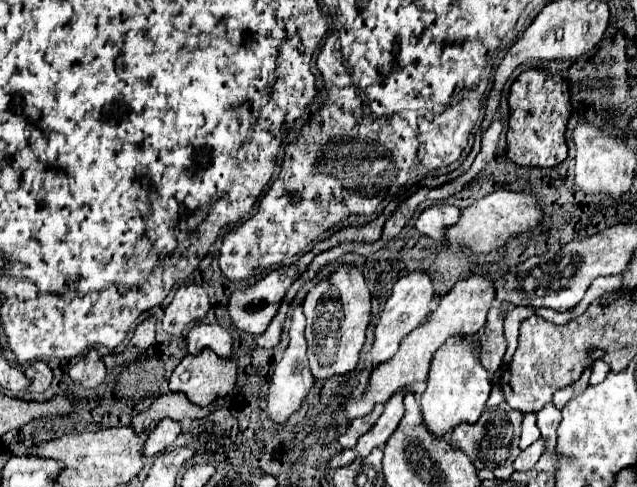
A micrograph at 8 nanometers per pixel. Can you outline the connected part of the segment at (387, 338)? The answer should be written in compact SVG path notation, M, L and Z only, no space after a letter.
M411 272L411 274L403 276L401 280L397 280L397 284L393 286L393 294L385 302L385 308L379 314L379 322L375 324L375 342L369 350L369 362L371 362L369 370L377 368L381 362L389 360L397 352L403 336L407 336L421 322L425 322L425 318L431 312L429 310L431 300L433 300L433 282L425 272Z

